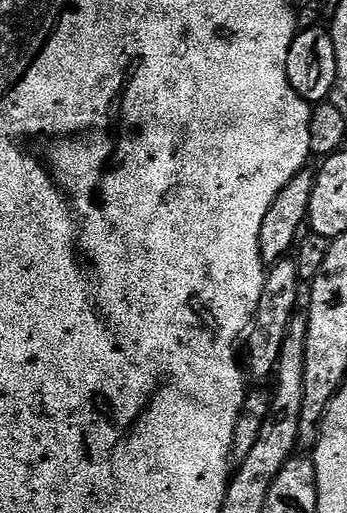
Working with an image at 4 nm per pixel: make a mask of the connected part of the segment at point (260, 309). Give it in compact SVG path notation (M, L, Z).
M282 260L268 267L265 287L261 289L261 299L243 342L243 370L250 383L261 384L264 378L272 379L278 369L281 351L285 349L285 338L289 335L289 325L295 320L293 309L297 306L297 286L299 279L296 261Z

